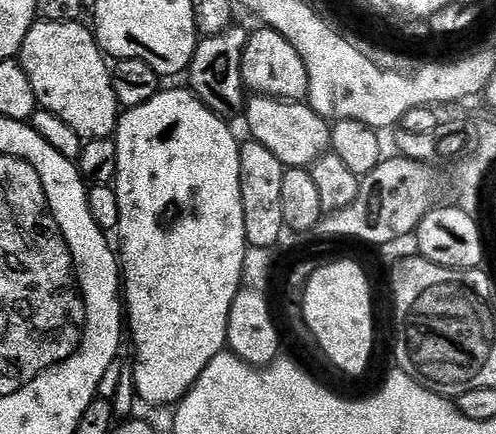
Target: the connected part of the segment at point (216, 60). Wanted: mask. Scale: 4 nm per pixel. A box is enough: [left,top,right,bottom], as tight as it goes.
[187,25,250,120]

